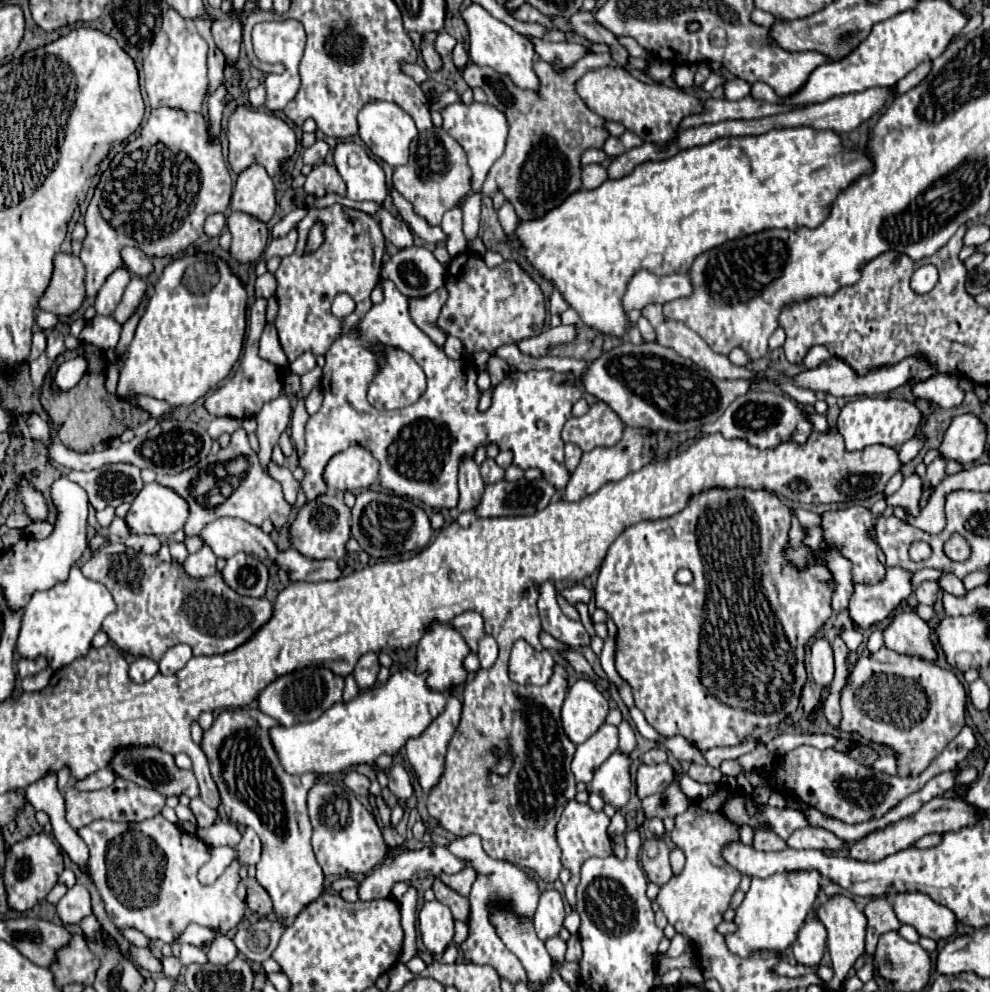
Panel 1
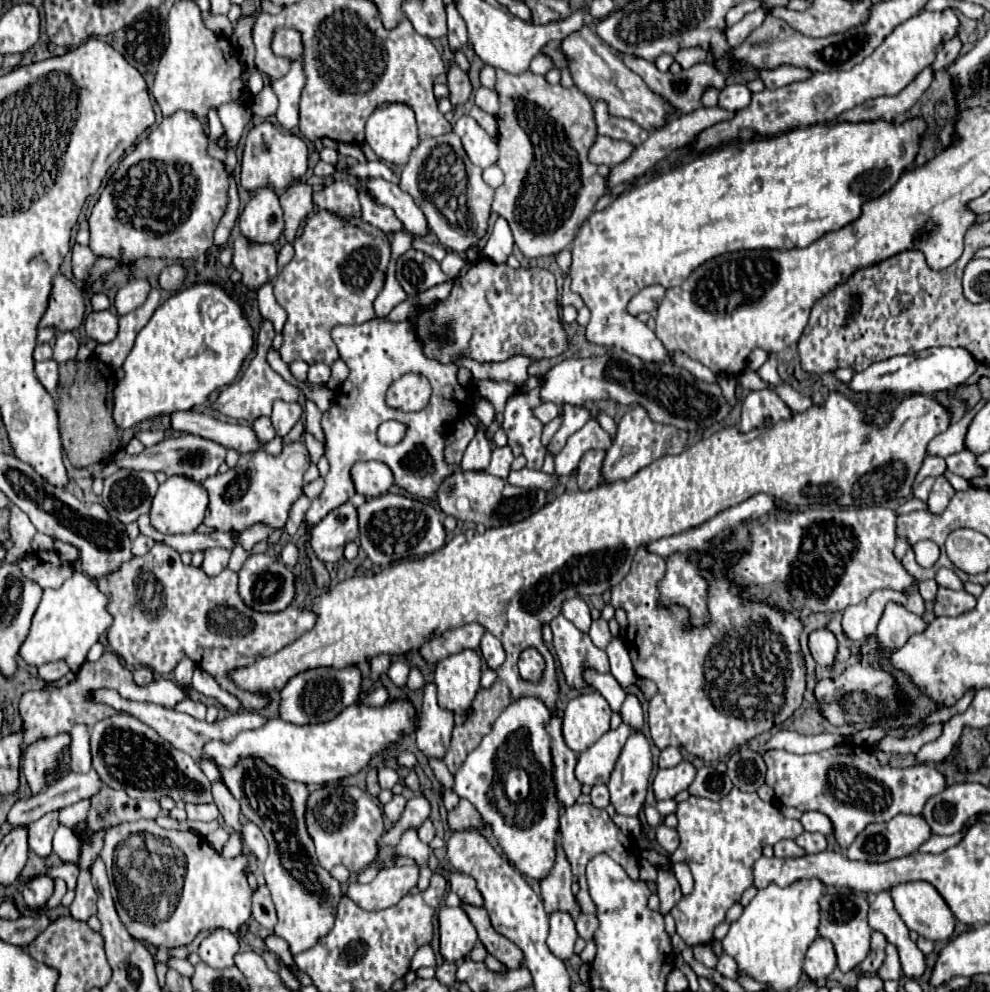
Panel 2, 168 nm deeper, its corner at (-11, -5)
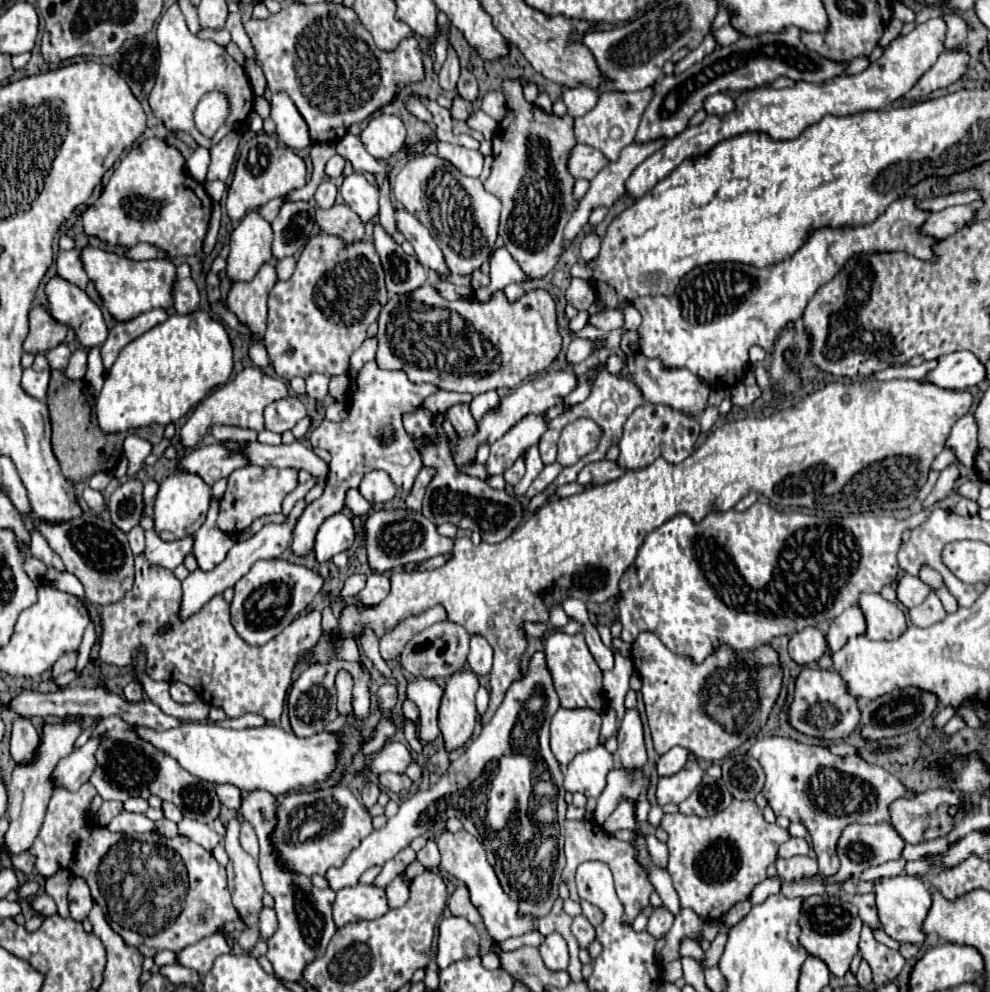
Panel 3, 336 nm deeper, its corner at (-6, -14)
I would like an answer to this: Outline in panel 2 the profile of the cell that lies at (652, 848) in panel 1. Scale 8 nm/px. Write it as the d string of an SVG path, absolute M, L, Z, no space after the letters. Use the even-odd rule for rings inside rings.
M658 871L658 897L660 897L660 913L668 915L676 901L680 901L680 885L674 877L674 871Z

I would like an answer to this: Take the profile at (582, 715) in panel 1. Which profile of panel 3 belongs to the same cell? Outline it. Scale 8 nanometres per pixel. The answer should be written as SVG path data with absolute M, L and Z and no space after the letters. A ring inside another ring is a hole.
M559 708L551 720L551 750L561 766L567 766L579 752L595 748L599 744L601 732L601 714L593 708Z

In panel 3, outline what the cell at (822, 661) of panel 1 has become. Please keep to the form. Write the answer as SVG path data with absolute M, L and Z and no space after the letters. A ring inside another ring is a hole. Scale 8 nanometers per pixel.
M807 628L801 632L795 632L789 640L789 656L797 664L811 664L819 662L819 658L827 650L827 640L825 634L819 632L817 628Z

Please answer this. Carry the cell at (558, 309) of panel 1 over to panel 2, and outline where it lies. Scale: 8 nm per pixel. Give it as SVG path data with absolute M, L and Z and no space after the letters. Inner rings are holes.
M566 277L566 281L564 281L564 291L562 291L562 305L574 305L576 309L580 309L580 307L584 307L584 301L582 301L582 297L578 295L578 293L574 293L572 289L570 289L570 277Z

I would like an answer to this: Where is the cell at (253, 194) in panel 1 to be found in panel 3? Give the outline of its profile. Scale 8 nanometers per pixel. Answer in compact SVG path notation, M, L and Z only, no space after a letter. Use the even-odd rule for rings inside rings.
M247 212L239 226L231 232L231 254L227 258L227 274L231 280L251 280L259 266L269 262L273 244L271 224L257 212Z

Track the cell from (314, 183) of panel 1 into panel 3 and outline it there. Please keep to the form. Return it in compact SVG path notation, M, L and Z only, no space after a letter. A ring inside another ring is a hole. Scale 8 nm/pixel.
M335 204L327 210L317 208L315 220L325 234L337 234L347 242L361 240L365 236L365 226L347 204Z

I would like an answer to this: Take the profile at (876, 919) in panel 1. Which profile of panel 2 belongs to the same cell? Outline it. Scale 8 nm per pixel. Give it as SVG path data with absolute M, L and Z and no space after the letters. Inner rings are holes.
M874 931L874 933L872 933L872 947L870 947L870 953L868 953L868 957L866 957L854 971L856 971L858 975L864 973L864 971L876 973L876 971L880 969L884 957L886 957L886 937L884 937L882 933Z

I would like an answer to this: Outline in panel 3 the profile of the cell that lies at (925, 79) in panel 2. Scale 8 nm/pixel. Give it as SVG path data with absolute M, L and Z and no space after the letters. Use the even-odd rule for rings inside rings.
M961 50L951 52L951 54L941 54L939 60L933 64L931 70L927 70L919 82L905 94L907 100L923 100L931 92L939 88L947 88L953 82L957 82L967 70L967 54Z

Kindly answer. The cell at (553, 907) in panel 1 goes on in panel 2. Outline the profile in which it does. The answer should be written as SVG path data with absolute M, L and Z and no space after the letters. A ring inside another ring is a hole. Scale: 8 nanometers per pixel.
M552 913L550 915L550 935L548 935L548 947L550 951L566 961L574 955L574 941L576 941L578 933L574 927L574 921L568 913Z

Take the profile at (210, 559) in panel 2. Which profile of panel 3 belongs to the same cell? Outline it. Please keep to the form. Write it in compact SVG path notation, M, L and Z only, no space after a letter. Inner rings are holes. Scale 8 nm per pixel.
M213 498L209 512L207 512L207 520L205 524L195 532L195 546L193 546L193 554L197 558L197 564L203 572L213 570L217 564L221 564L229 552L229 548L235 544L231 536L223 534L217 528L217 508L219 502Z

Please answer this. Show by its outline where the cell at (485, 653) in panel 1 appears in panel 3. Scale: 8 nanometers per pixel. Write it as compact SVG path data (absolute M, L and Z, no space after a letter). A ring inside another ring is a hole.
M471 636L471 652L467 656L471 670L479 676L487 676L493 668L493 648L483 636Z

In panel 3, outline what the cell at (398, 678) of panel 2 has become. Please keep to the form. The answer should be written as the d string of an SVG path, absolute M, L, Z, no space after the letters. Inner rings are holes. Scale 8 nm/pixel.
M385 682L379 690L377 690L377 698L379 698L379 708L381 712L393 710L397 704L397 686L393 682Z

